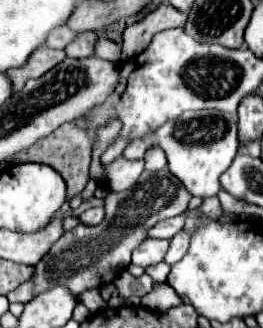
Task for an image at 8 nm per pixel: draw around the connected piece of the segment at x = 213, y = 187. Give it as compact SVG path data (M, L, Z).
M221 110L183 112L177 120L167 120L161 128L157 128L157 132L151 132L141 140L131 140L123 156L127 156L129 160L143 158L145 150L151 146L159 146L165 150L169 172L177 176L177 180L181 180L181 184L187 192L191 192L191 196L215 196L221 190L219 176L231 166L237 154L237 116Z

